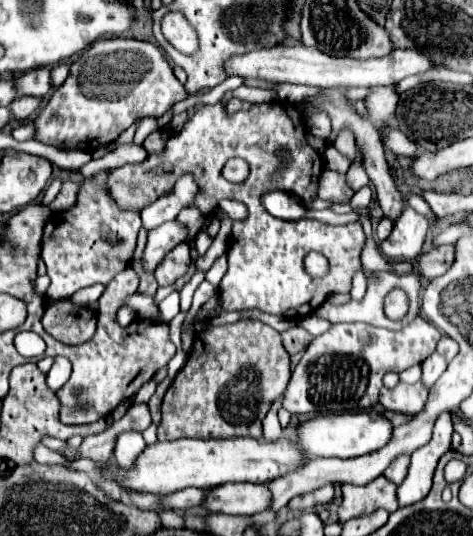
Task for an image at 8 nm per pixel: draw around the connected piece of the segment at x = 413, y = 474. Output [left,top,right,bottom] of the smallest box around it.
[397,412,453,506]

